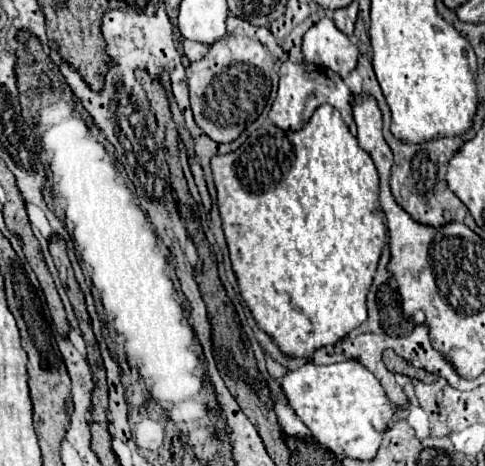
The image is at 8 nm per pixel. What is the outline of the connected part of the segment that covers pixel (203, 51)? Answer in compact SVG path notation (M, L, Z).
M185 39L185 41L183 41L183 51L185 51L185 55L187 55L191 61L199 61L201 57L207 55L209 45L203 45L203 43L197 43L197 41L189 41L189 39Z

